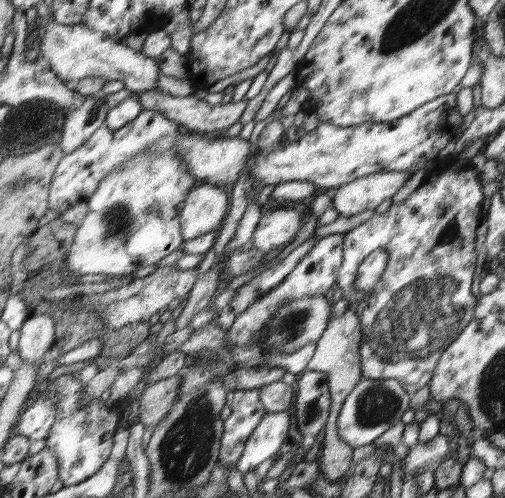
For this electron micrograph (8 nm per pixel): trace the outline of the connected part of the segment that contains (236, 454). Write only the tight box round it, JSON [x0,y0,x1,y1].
[220,389,267,468]

